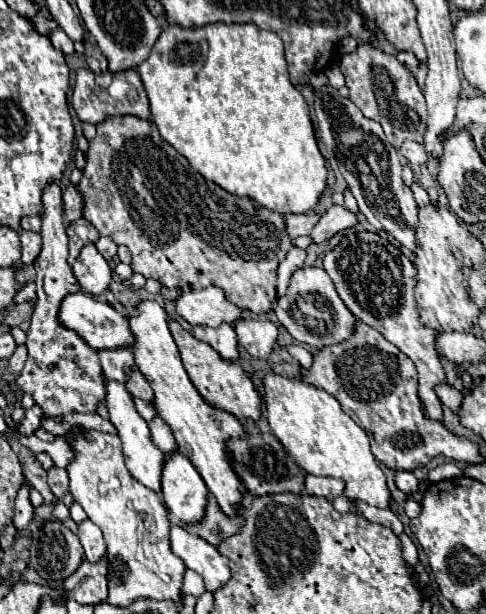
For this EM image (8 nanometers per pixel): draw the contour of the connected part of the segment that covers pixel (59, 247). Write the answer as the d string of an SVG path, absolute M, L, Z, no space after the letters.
M50 182L42 190L42 252L34 260L36 286L38 286L38 304L32 314L30 330L26 332L28 340L28 360L20 372L16 384L34 396L36 404L42 406L44 416L58 416L68 412L94 412L98 402L104 398L104 376L98 362L98 352L90 350L82 338L72 330L58 326L58 302L66 294L78 292L80 286L68 266L68 236L64 228L64 210L62 210L62 190L58 182Z

